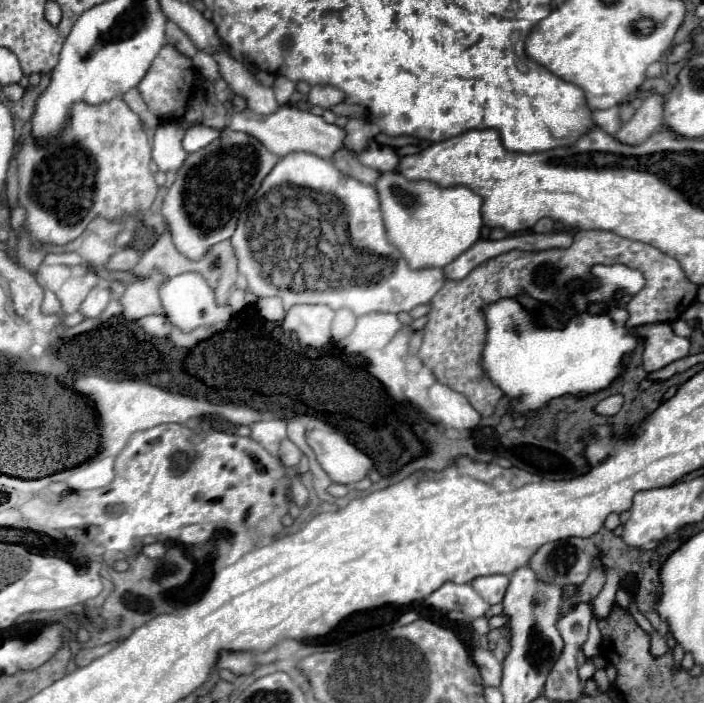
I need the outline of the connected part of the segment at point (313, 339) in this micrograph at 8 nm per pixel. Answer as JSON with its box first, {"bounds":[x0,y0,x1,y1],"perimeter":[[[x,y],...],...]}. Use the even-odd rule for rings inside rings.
{"bounds":[281,304,335,348],"perimeter":[[[299,304],[293,306],[285,320],[281,322],[283,330],[295,332],[299,342],[311,348],[321,348],[331,340],[331,322],[335,310],[323,304]]]}

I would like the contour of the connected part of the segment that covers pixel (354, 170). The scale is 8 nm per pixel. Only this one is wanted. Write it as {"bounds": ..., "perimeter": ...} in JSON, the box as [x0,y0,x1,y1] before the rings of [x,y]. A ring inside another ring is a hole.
{"bounds":[333,152,381,186],"perimeter":[[[337,152],[335,158],[333,158],[333,162],[335,162],[335,166],[337,166],[343,174],[353,176],[355,180],[359,180],[359,182],[363,182],[363,184],[369,184],[369,186],[375,186],[377,176],[381,176],[381,172],[363,166],[363,164],[361,164],[353,154],[349,154],[349,152]]]}

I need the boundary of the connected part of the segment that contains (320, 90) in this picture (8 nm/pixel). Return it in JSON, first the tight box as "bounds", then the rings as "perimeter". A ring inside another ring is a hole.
{"bounds":[309,86,345,108],"perimeter":[[[313,86],[309,92],[309,104],[317,104],[321,108],[333,108],[345,102],[345,94],[333,86]]]}

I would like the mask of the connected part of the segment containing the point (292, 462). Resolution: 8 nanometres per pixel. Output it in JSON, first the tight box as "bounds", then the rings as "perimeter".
{"bounds":[279,438,301,468],"perimeter":[[[285,438],[285,440],[281,442],[281,448],[279,448],[279,458],[283,460],[285,466],[297,468],[297,464],[299,464],[299,460],[301,460],[301,450],[299,450],[289,438]]]}

